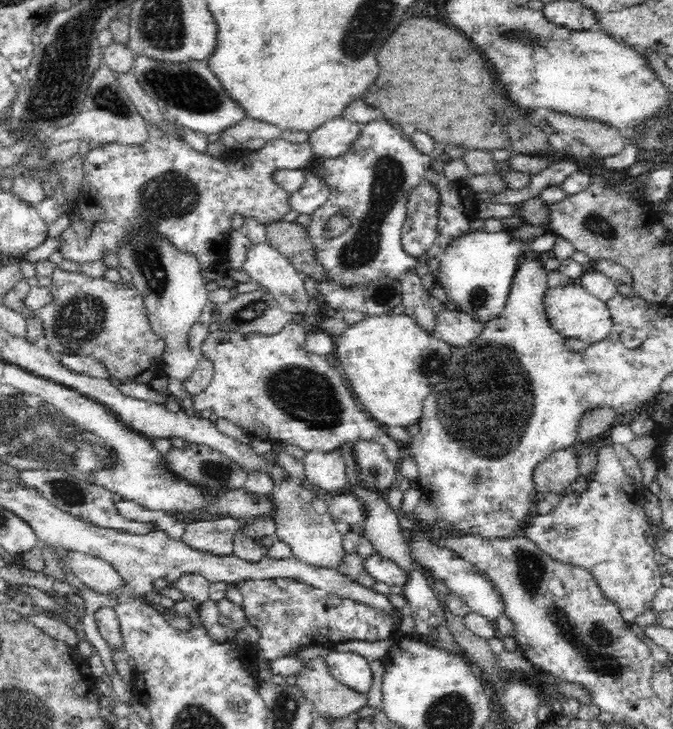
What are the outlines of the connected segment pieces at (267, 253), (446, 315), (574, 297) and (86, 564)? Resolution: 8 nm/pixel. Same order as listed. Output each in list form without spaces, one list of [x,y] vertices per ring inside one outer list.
[[[269,243],[251,244],[243,262],[243,270],[251,276],[252,281],[258,282],[274,296],[283,312],[293,316],[298,314],[304,316],[310,303],[309,292],[304,288],[302,274],[285,256],[282,256],[278,249],[270,246]]]
[[[442,308],[435,319],[435,333],[452,348],[469,346],[482,333],[483,323],[461,310]]]
[[[578,281],[558,288],[547,287],[543,300],[550,327],[564,338],[577,338],[588,346],[608,338],[613,329],[607,304],[588,293]]]
[[[68,551],[66,558],[60,558],[59,566],[62,568],[64,564],[82,584],[96,593],[106,594],[123,584],[122,577],[102,559]]]

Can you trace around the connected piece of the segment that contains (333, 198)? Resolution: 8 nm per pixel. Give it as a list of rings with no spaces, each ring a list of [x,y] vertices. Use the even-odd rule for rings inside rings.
[[[374,119],[362,125],[358,138],[354,140],[341,159],[324,159],[324,162],[320,162],[316,166],[316,174],[324,179],[331,191],[327,201],[311,214],[312,220],[307,225],[307,233],[316,247],[317,259],[324,267],[328,280],[339,282],[340,284],[358,284],[358,282],[374,280],[374,278],[380,278],[380,276],[393,276],[399,279],[404,270],[415,268],[418,264],[427,264],[430,260],[439,258],[454,238],[458,238],[458,236],[462,236],[462,234],[466,234],[470,230],[470,221],[477,217],[477,202],[474,198],[476,194],[469,190],[466,184],[462,184],[464,190],[468,190],[468,193],[464,192],[462,197],[459,192],[460,183],[449,181],[443,172],[436,172],[432,169],[432,159],[431,155],[422,153],[413,145],[409,137],[409,130],[390,124],[390,122]],[[424,180],[437,186],[440,193],[439,233],[434,248],[424,252],[424,254],[420,254],[420,256],[412,256],[404,250],[401,241],[401,228],[407,217],[406,202],[408,200],[408,192],[414,186],[418,186],[420,182],[424,182]],[[336,214],[348,218],[350,220],[350,228],[340,236],[327,239],[323,235],[324,226]]]

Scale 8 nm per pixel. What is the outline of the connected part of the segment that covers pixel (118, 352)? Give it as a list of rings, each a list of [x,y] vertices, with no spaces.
[[[59,266],[53,270],[51,280],[49,289],[53,296],[52,302],[37,311],[49,343],[47,352],[90,356],[106,366],[110,375],[121,383],[131,382],[137,375],[156,365],[156,360],[160,361],[166,352],[166,343],[152,331],[146,304],[133,285],[122,284],[121,281],[109,282],[104,277],[88,277],[83,272],[65,271]]]

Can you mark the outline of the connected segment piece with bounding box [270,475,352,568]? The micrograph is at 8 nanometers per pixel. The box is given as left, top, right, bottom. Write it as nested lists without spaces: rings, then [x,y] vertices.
[[[288,475],[275,481],[270,494],[271,500],[277,508],[272,518],[277,528],[275,534],[280,540],[291,546],[293,557],[300,562],[318,568],[336,568],[340,566],[347,553],[343,547],[343,536],[352,528],[349,524],[337,522],[327,513],[316,512],[312,505],[314,504],[312,492],[312,488],[297,482]]]

